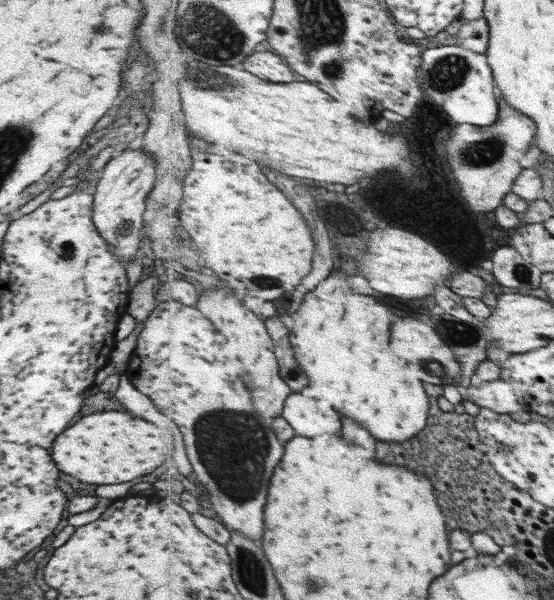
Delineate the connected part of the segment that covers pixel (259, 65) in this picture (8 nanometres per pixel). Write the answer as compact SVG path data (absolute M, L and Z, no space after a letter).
M262 48L245 59L243 68L248 69L257 77L265 78L265 81L277 83L297 81L297 77L295 77L297 74L293 73L291 66L284 61L284 58Z

